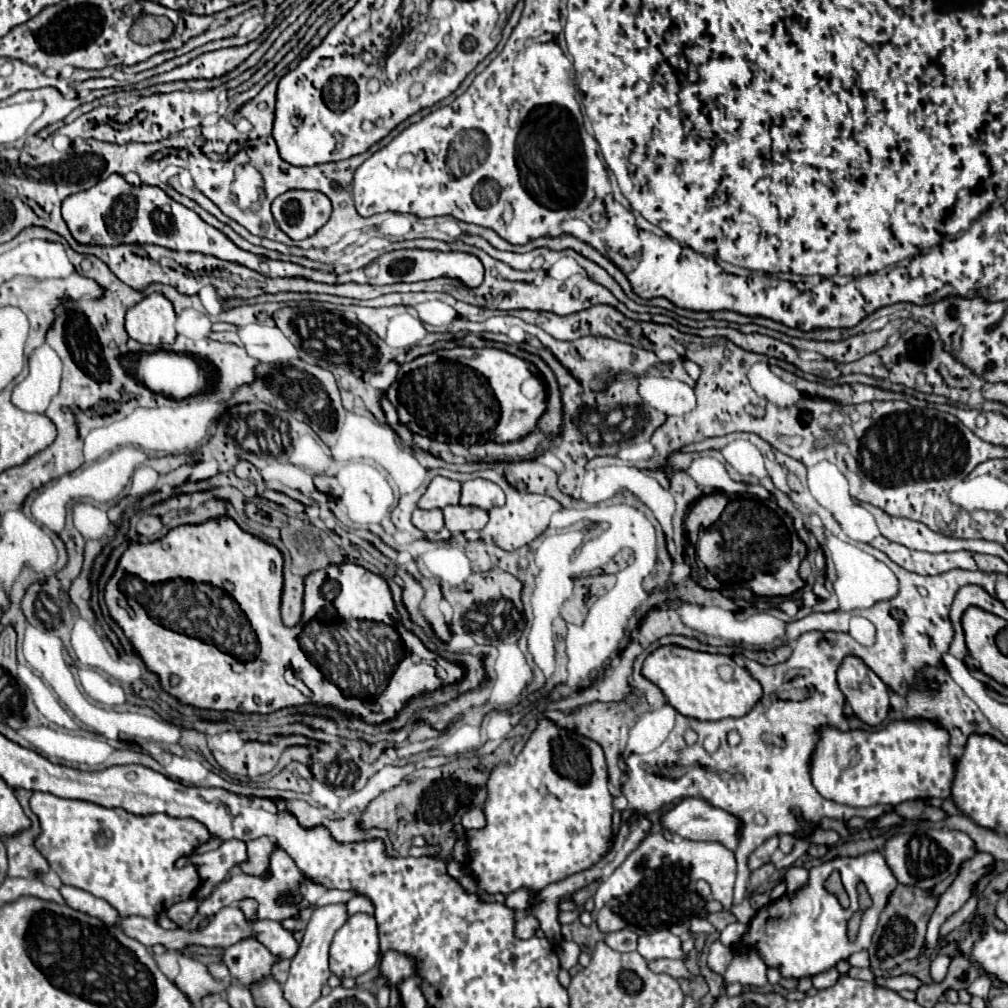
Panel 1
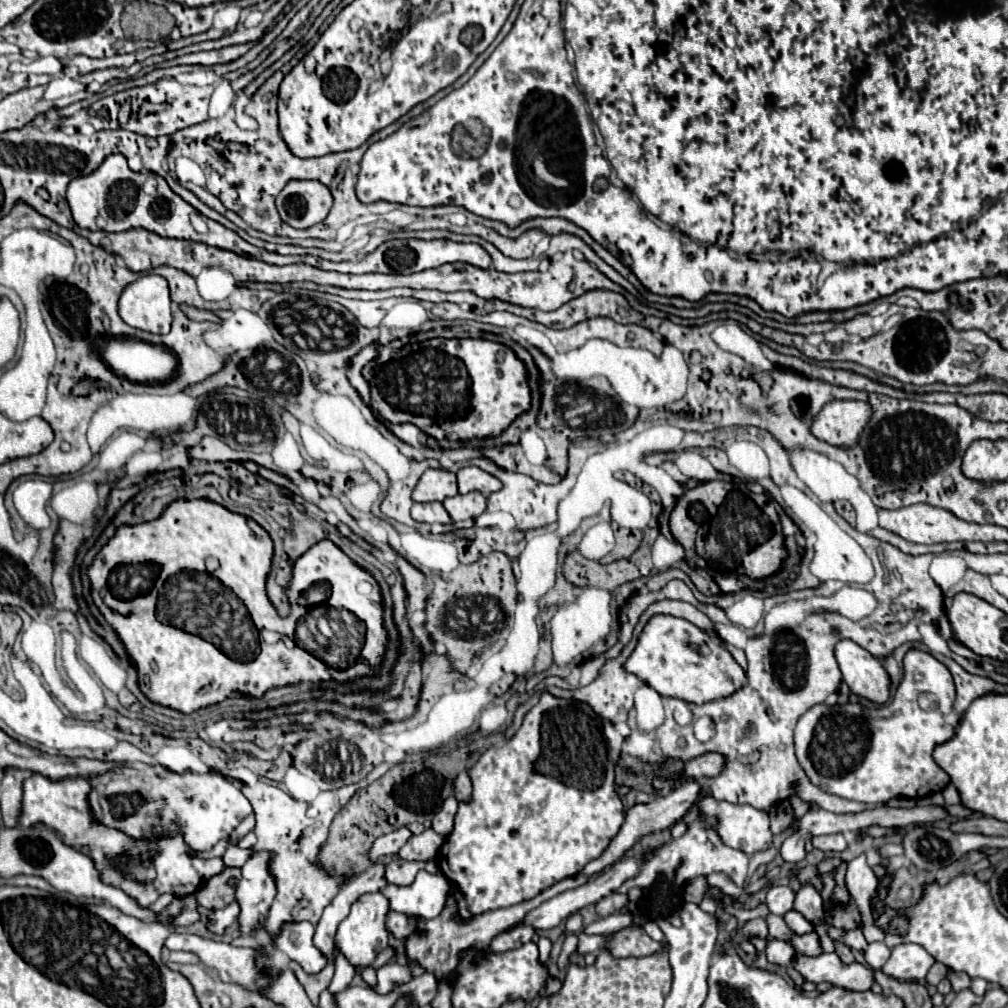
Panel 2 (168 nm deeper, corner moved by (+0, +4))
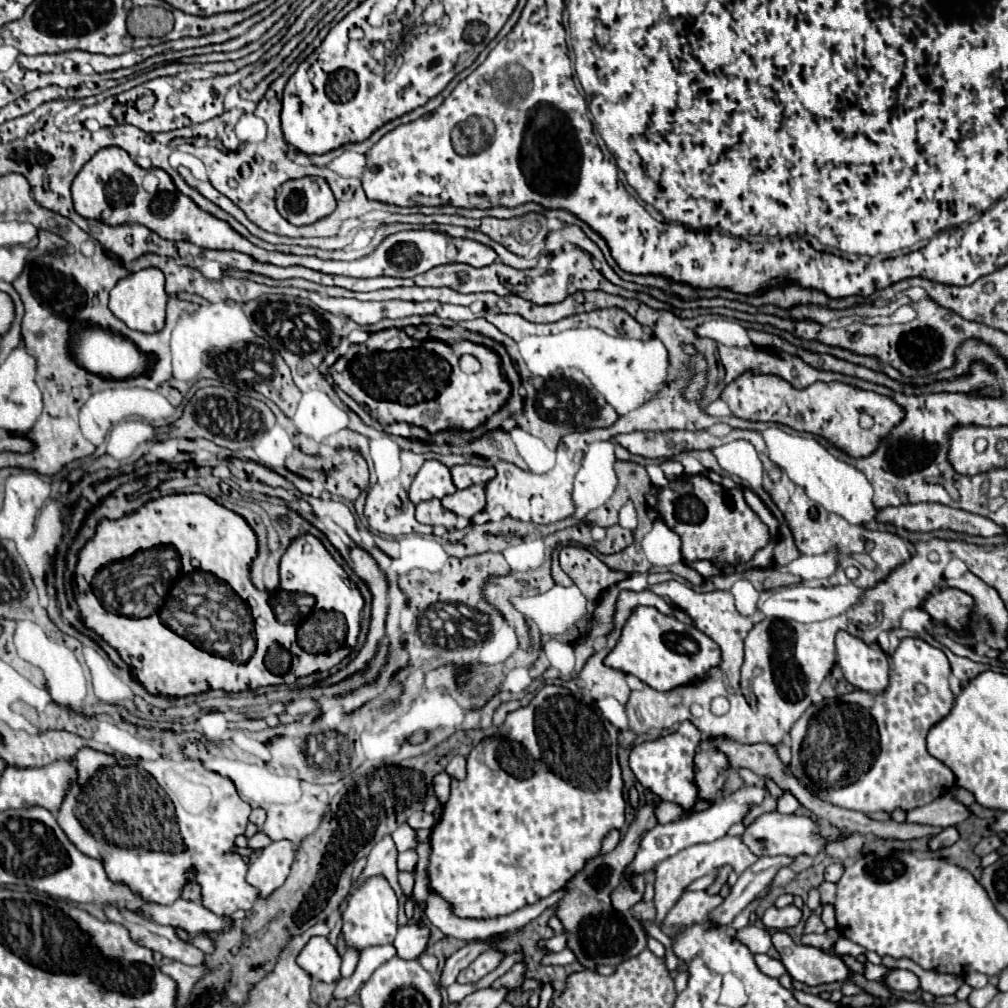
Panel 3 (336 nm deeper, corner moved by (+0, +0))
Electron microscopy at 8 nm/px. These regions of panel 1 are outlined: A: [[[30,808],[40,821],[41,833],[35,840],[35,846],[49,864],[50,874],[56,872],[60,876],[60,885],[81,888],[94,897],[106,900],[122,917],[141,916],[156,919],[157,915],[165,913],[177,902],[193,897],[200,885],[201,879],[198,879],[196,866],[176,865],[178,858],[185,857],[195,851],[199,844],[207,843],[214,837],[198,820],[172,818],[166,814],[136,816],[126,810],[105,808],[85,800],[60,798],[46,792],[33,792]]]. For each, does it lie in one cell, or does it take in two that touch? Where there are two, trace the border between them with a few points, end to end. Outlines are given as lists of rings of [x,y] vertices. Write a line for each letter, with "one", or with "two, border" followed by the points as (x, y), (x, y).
A: one

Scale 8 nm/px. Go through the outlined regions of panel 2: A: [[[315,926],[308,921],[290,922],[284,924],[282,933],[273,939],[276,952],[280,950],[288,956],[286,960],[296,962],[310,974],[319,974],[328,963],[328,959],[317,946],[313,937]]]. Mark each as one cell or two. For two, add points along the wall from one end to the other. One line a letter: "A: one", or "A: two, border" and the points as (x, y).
A: one

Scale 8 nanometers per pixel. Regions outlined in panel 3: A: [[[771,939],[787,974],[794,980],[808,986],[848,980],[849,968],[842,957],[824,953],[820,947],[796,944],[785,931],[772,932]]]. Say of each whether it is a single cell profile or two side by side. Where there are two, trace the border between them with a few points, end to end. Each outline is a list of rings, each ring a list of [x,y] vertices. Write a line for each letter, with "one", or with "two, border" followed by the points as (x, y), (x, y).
A: one

